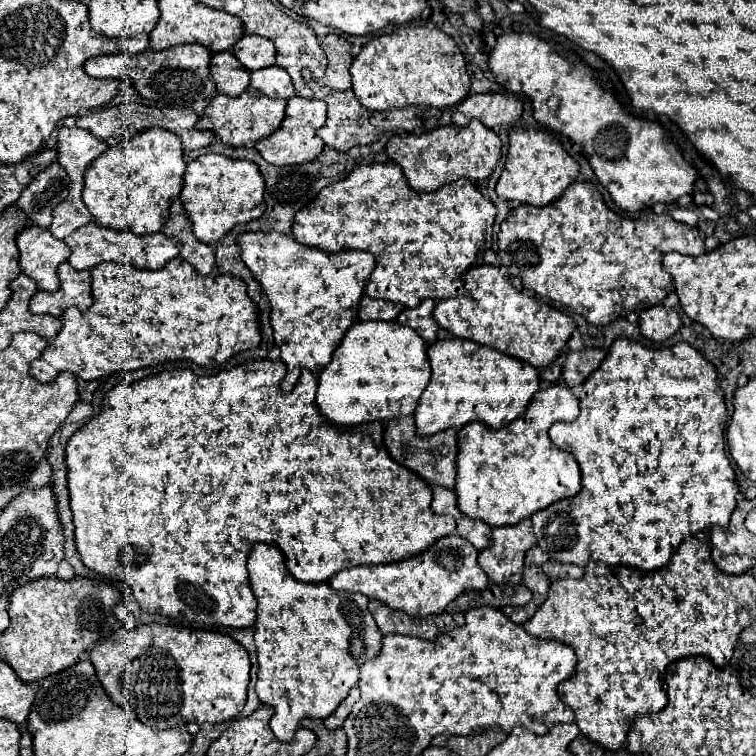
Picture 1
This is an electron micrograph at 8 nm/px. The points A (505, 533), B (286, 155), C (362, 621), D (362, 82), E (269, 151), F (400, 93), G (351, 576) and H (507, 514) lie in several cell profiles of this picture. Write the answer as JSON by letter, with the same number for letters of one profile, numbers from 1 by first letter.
{"A":1,"B":2,"C":3,"D":4,"E":2,"F":4,"G":5,"H":6}

